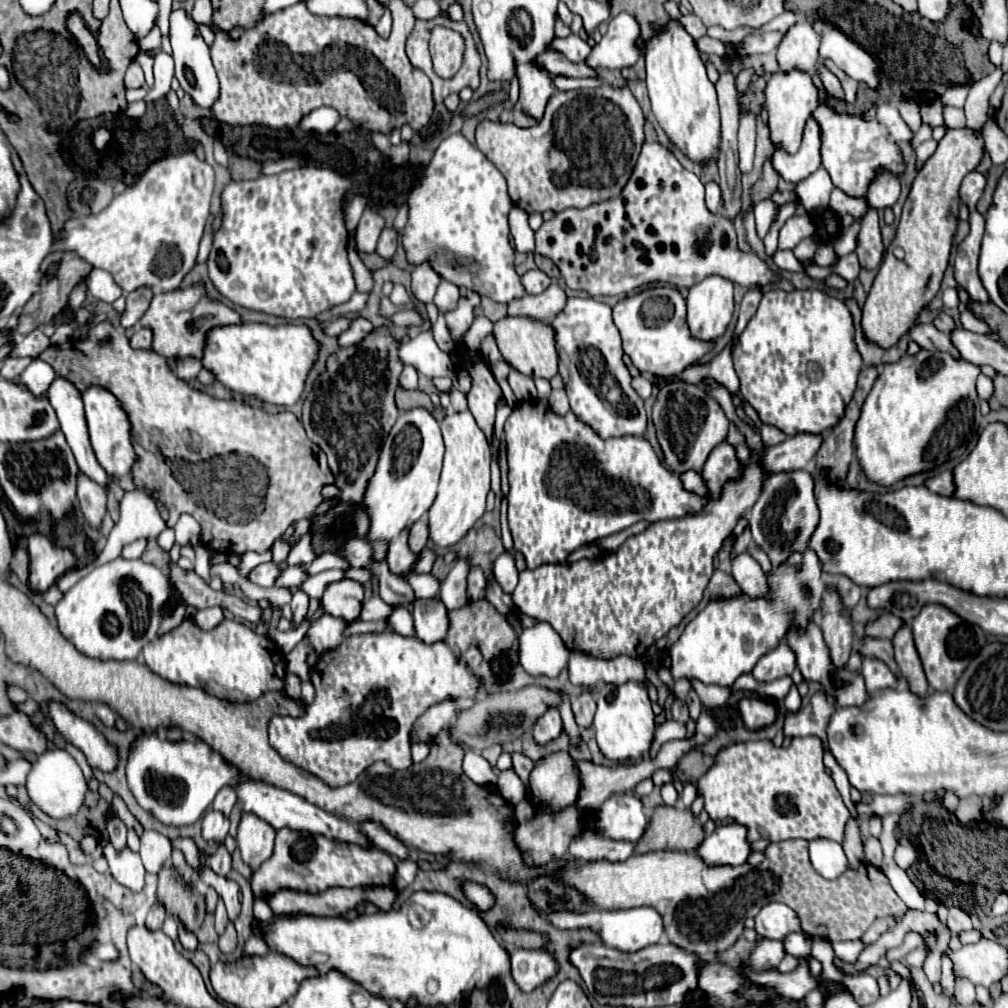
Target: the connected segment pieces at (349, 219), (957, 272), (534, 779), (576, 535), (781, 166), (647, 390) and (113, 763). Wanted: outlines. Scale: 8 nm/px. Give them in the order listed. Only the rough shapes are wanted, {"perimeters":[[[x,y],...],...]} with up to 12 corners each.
{"perimeters":[[[354,195],[348,201],[346,227],[354,243],[356,221],[360,221],[366,197]],[[976,199],[970,209],[970,235],[958,245],[954,277],[970,299],[990,297],[978,275],[984,217]],[[568,751],[534,761],[528,801],[560,813],[578,801],[576,761]],[[538,399],[506,425],[530,569],[698,513],[644,437]],[[808,119],[796,155],[776,149],[772,165],[800,183],[820,167],[820,129]],[[634,377],[632,387],[642,399],[652,395],[652,381]],[[62,701],[46,713],[66,743],[86,755],[92,769],[112,773],[118,747]]]}

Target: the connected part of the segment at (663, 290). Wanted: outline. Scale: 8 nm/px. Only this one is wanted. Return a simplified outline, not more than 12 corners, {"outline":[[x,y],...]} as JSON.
{"outline":[[652,287],[614,307],[638,371],[676,375],[714,341],[686,325],[676,287]]}

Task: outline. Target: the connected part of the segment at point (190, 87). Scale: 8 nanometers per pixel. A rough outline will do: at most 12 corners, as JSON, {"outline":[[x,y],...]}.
{"outline":[[182,3],[170,13],[176,79],[200,107],[218,77],[200,25]]}

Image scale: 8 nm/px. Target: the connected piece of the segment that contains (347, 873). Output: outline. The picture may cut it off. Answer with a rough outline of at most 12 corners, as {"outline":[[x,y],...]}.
{"outline":[[280,829],[252,891],[392,885],[388,853]]}

